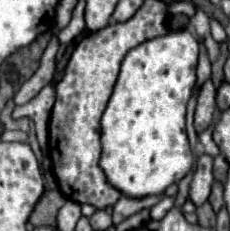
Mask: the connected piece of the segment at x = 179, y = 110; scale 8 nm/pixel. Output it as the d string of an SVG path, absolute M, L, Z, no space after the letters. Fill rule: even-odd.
M170 31L162 37L154 37L150 41L140 43L132 51L126 53L118 83L114 93L108 101L108 107L102 115L102 157L100 167L104 169L108 183L112 183L120 193L128 197L144 197L144 195L158 195L172 183L178 183L194 163L194 155L190 149L188 135L186 135L186 111L188 99L192 97L192 89L196 83L196 63L198 63L200 43L188 31Z

